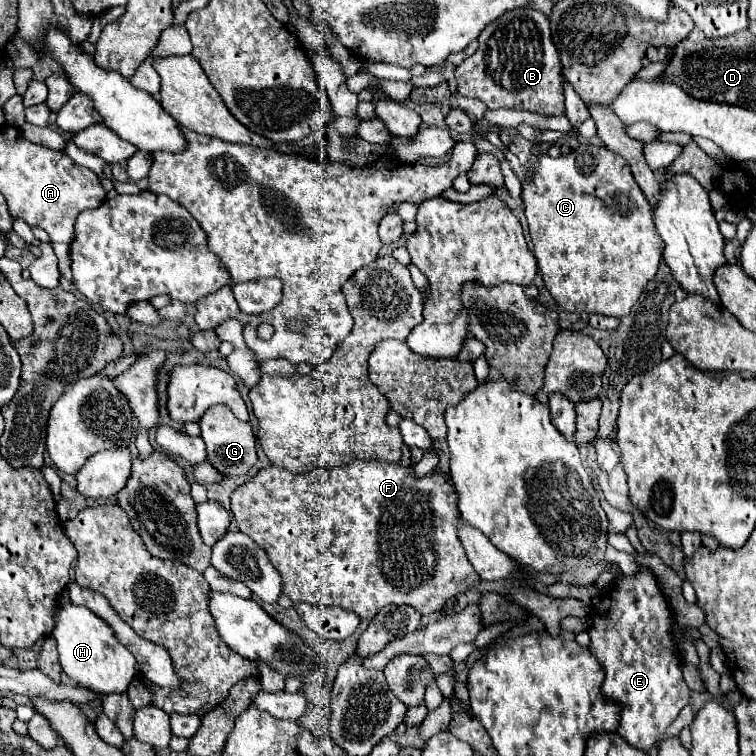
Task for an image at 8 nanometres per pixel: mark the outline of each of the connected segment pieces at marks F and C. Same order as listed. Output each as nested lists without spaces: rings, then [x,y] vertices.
[[[351,460],[343,468],[315,468],[301,474],[267,466],[231,498],[237,528],[267,552],[283,578],[283,594],[293,602],[341,606],[357,612],[361,620],[371,620],[387,604],[407,604],[425,616],[443,612],[449,600],[459,600],[481,582],[457,534],[459,498],[449,474],[439,468],[417,478],[413,464],[379,464],[379,460]]]
[[[489,130],[485,138],[504,153],[521,180],[521,198],[525,204],[531,242],[535,246],[533,252],[539,264],[539,274],[543,276],[545,288],[555,298],[555,302],[567,312],[587,312],[615,318],[627,316],[647,282],[655,276],[665,246],[655,232],[651,206],[635,184],[631,170],[627,168],[627,160],[609,152],[605,146],[577,142],[573,152],[567,156],[539,156],[535,171],[527,172],[517,156],[501,144],[497,132]]]

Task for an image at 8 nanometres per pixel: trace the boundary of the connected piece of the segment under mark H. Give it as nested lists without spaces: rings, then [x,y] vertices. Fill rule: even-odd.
[[[73,604],[61,606],[61,610],[57,612],[57,624],[53,636],[57,640],[57,652],[63,672],[79,686],[85,686],[99,694],[125,692],[131,680],[141,674],[139,662],[119,642],[115,632],[111,632],[111,626],[99,616],[95,616],[95,612],[83,606]]]

